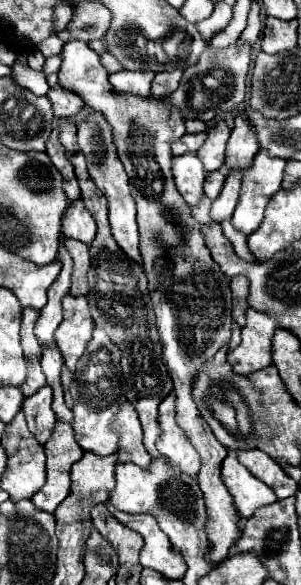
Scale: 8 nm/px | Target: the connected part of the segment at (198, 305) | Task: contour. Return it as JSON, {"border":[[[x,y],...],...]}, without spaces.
{"border":[[[71,40],[63,46],[59,86],[77,94],[85,104],[99,110],[113,126],[113,140],[125,172],[129,174],[129,186],[137,204],[137,224],[141,240],[141,256],[145,274],[149,278],[149,296],[157,316],[159,340],[163,344],[163,364],[173,380],[177,396],[177,424],[185,430],[189,442],[201,454],[201,470],[197,482],[203,490],[209,522],[207,536],[211,542],[209,560],[219,564],[227,558],[229,548],[241,536],[237,528],[239,514],[233,506],[233,498],[219,478],[221,462],[227,456],[227,448],[211,434],[211,428],[201,418],[197,404],[193,402],[193,382],[201,372],[201,366],[213,358],[213,354],[225,346],[231,338],[231,290],[229,278],[221,274],[221,268],[209,256],[201,224],[191,216],[191,208],[175,188],[171,174],[171,144],[185,134],[185,122],[177,108],[157,102],[155,98],[113,96],[109,86],[109,74],[99,62],[99,56],[87,46],[87,42]]]}

